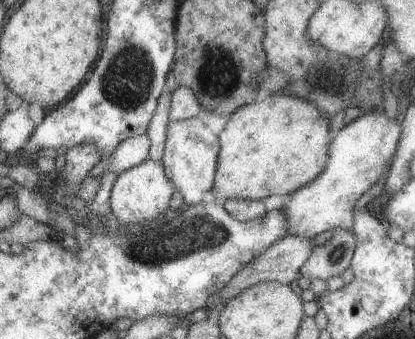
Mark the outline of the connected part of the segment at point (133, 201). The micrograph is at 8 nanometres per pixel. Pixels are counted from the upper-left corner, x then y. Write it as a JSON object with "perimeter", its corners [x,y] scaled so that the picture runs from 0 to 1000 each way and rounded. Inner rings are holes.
{"perimeter":[[[354,466],[277,525],[265,560],[265,619],[292,670],[378,655],[383,637],[407,614],[417,563],[417,546],[402,531],[393,487]]]}

